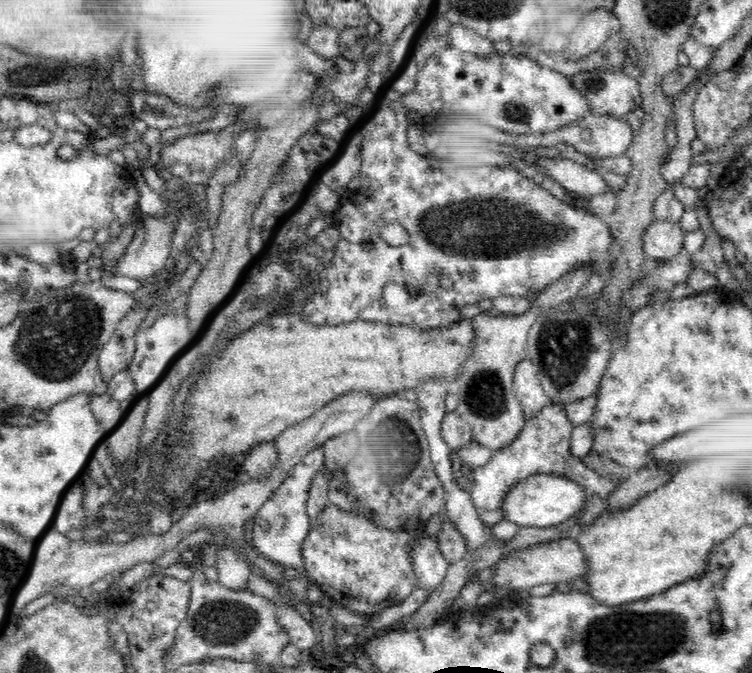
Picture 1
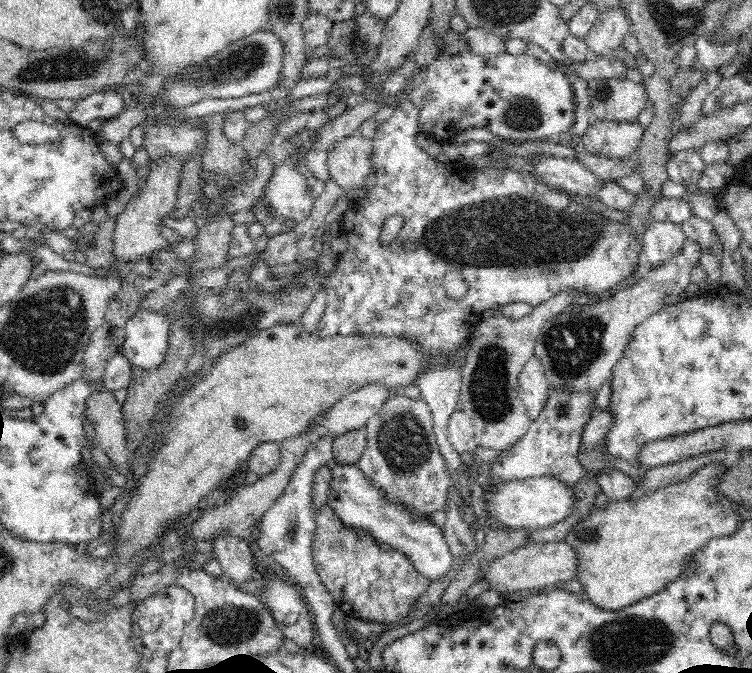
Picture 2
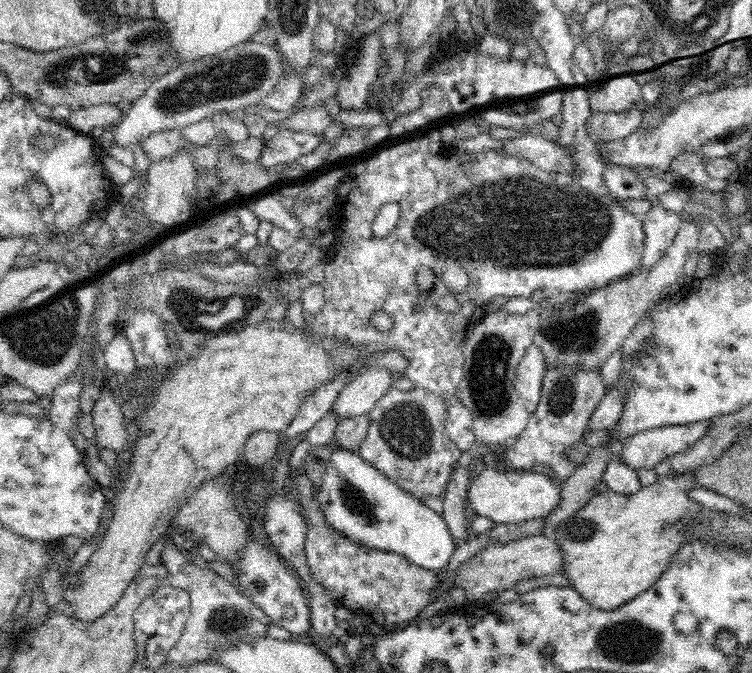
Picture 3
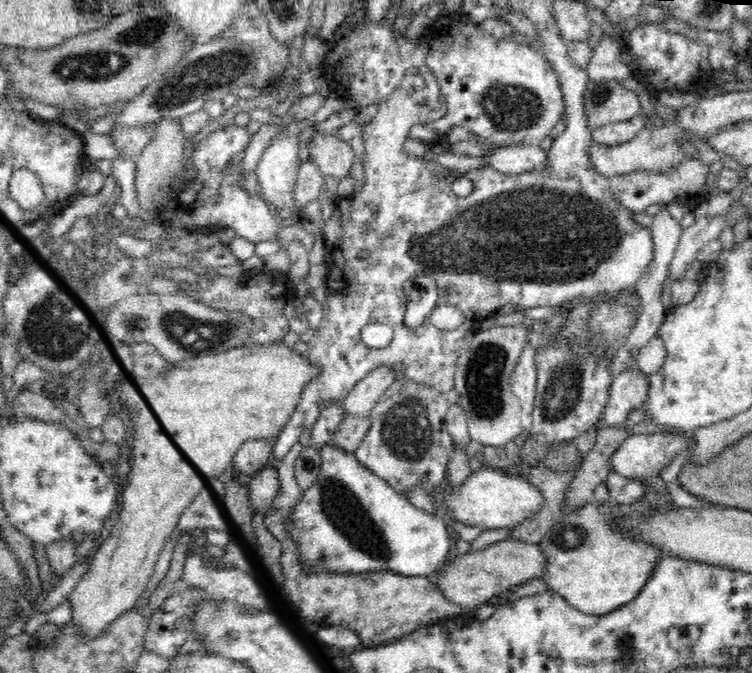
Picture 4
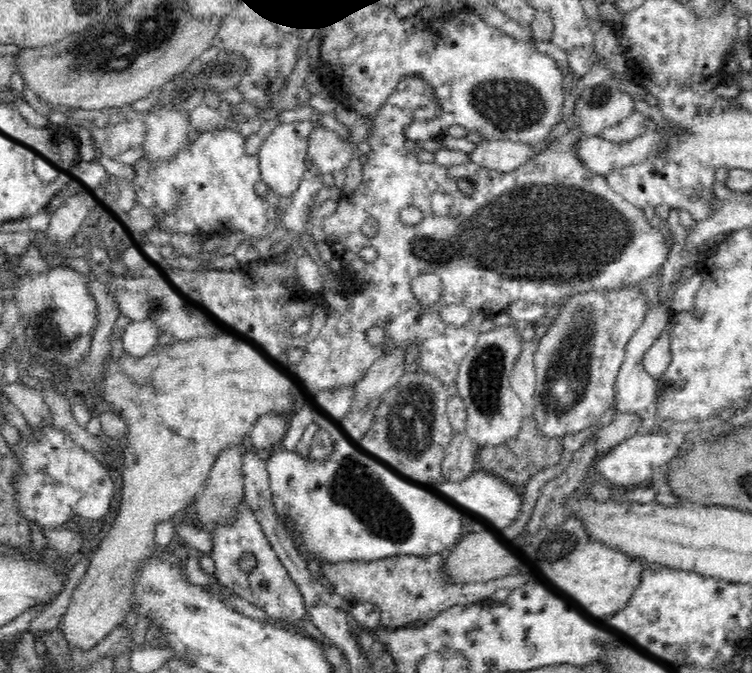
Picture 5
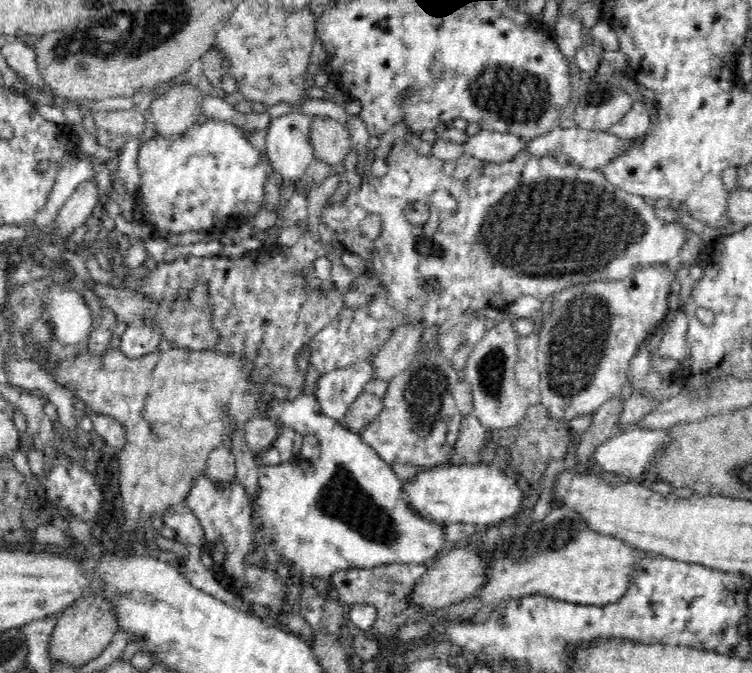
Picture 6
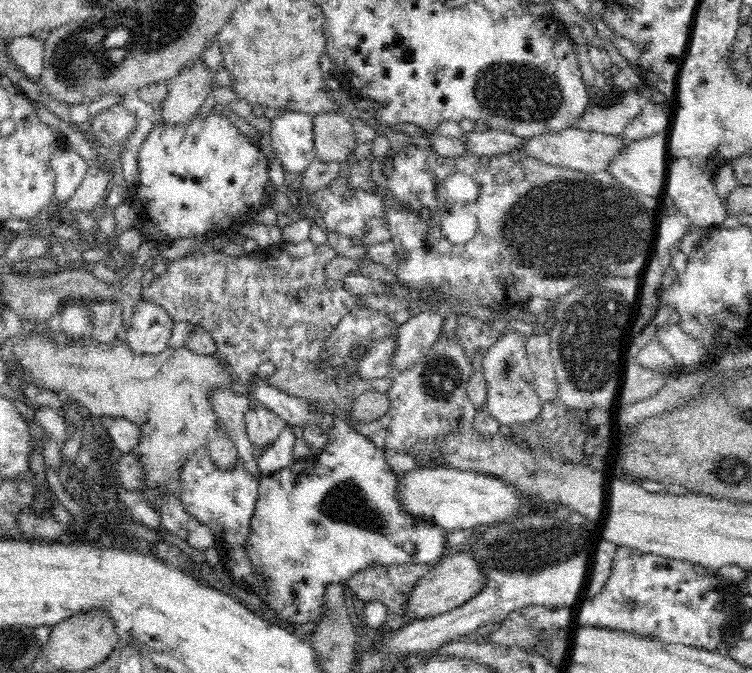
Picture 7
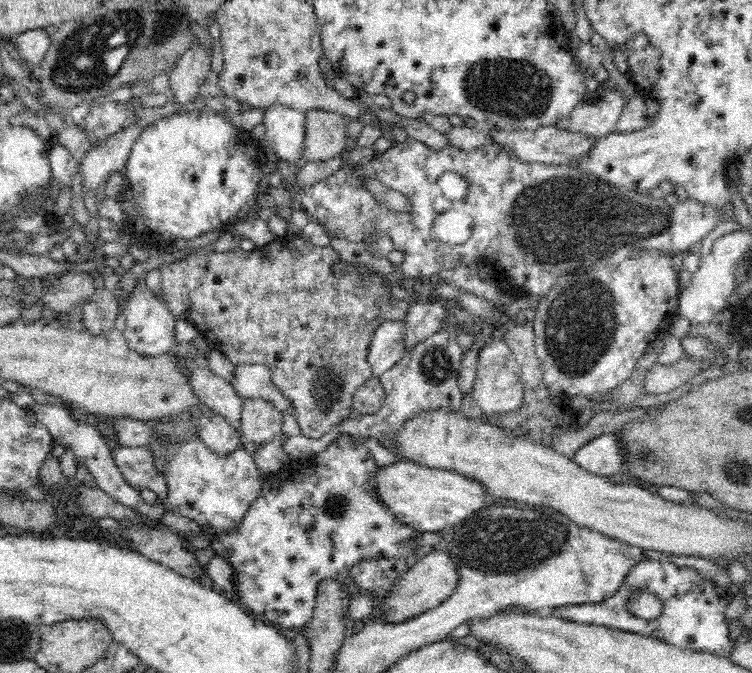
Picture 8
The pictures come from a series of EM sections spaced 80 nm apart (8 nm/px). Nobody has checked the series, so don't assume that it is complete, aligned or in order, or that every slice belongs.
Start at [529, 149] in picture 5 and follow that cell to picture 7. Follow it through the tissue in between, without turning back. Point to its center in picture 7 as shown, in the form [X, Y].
[492, 143]

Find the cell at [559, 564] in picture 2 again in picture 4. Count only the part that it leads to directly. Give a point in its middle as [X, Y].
[471, 581]

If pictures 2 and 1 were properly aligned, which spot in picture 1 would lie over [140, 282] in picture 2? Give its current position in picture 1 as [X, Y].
[155, 292]

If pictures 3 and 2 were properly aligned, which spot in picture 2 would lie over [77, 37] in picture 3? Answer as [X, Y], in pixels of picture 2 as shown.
[75, 33]

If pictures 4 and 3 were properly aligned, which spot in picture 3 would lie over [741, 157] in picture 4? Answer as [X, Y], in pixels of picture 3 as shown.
[740, 147]

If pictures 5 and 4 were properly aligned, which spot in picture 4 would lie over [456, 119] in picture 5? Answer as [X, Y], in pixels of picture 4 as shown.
[456, 117]

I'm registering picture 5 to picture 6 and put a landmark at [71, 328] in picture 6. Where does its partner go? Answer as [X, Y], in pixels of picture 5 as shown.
[77, 321]

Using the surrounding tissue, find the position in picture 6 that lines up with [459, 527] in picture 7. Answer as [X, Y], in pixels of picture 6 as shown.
[446, 524]

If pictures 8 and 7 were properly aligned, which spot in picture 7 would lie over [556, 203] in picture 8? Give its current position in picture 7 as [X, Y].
[566, 205]

